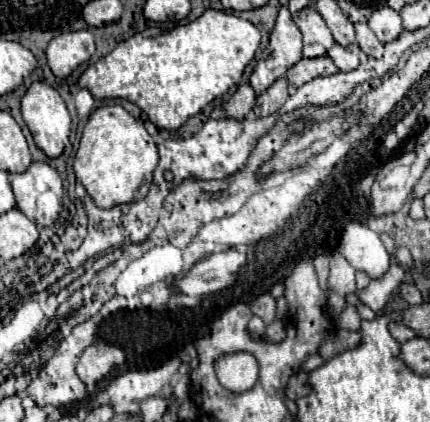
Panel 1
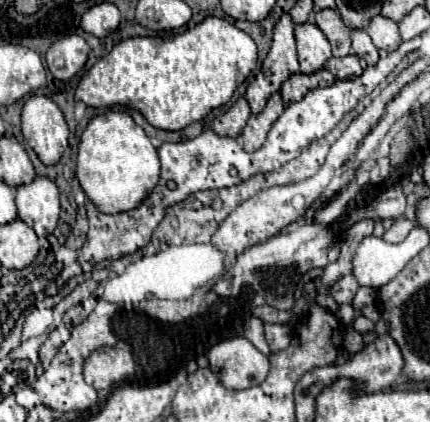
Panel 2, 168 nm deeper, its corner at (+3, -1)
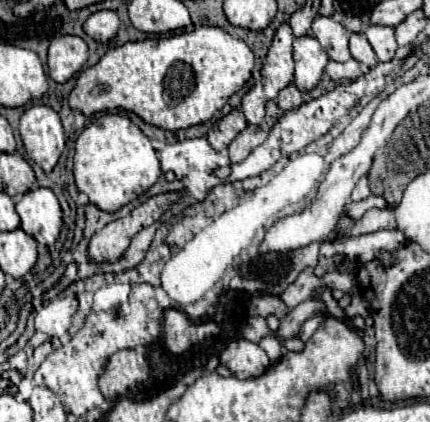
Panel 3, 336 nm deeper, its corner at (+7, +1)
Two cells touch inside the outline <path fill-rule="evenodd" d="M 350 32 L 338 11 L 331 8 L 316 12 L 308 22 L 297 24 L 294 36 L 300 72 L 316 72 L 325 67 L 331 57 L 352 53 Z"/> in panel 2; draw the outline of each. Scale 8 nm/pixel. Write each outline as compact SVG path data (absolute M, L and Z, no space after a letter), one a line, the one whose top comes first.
M327 8L316 12L313 21L329 39L333 57L348 56L352 53L351 29L345 27L336 9Z
M313 19L297 24L294 28L294 36L300 72L306 74L316 72L325 67L333 57L329 39Z

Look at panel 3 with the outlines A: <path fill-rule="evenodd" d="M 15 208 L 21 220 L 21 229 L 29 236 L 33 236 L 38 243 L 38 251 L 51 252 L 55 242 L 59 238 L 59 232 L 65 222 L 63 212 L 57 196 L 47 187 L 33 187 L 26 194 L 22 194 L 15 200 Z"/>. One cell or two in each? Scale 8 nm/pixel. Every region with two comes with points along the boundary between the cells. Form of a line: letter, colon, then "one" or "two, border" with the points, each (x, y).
A: one

